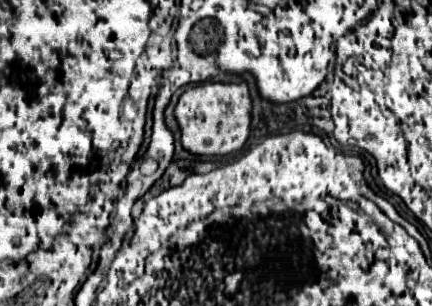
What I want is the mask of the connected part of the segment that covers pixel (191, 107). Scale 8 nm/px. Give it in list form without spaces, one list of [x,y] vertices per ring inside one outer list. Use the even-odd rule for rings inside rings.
[[[206,81],[186,89],[176,105],[176,119],[182,129],[182,145],[194,155],[226,155],[238,151],[250,137],[252,97],[248,83]]]

